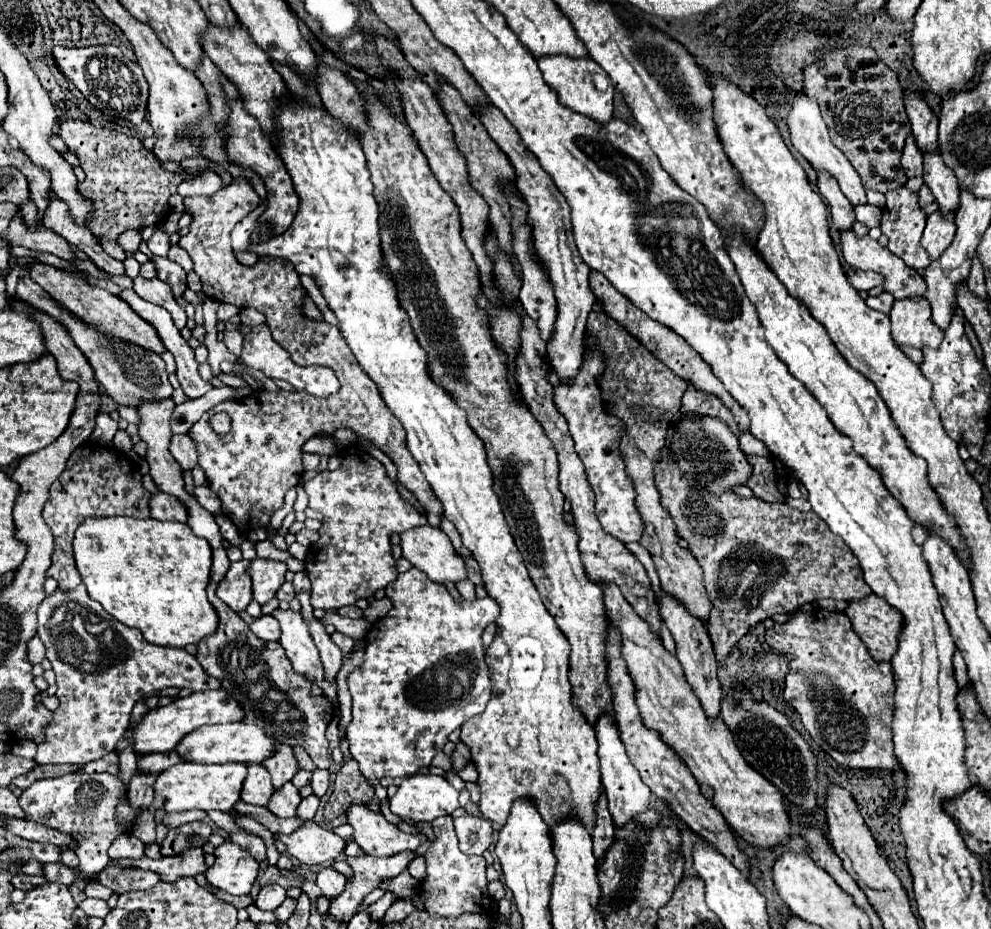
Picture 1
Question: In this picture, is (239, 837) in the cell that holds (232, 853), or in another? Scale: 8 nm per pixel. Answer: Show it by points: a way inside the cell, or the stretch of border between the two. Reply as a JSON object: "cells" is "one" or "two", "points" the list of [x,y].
{"cells":"two","points":[[230,839],[232,842],[238,844],[240,848],[247,850],[254,857],[254,860],[256,860],[256,862],[259,862],[262,865]]}

